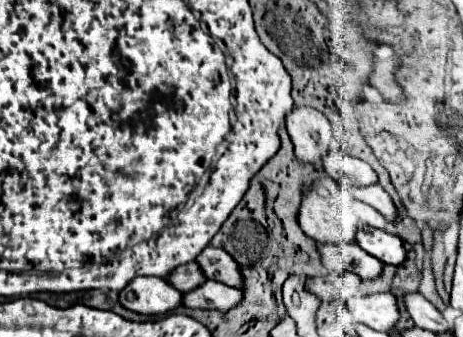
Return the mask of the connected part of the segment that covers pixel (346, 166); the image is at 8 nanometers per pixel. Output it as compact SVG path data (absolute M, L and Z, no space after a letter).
M340 148L332 150L324 158L324 170L342 186L364 188L364 186L372 186L378 182L376 172L366 162L344 154Z

